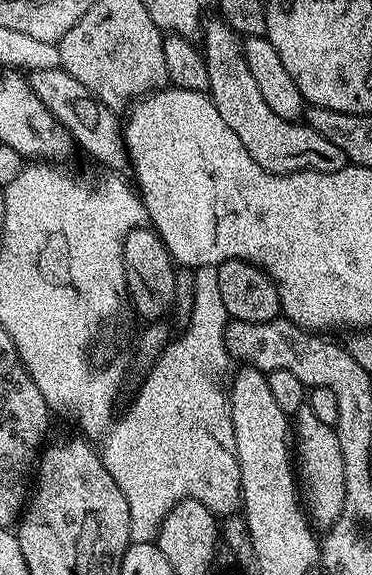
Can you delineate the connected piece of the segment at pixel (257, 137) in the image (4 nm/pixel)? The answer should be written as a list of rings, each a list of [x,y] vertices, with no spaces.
[[[222,17],[214,18],[208,18],[201,27],[201,50],[205,69],[209,69],[209,94],[217,113],[221,113],[225,125],[237,133],[249,157],[253,157],[261,169],[275,175],[288,175],[294,171],[333,173],[348,166],[345,153],[341,153],[333,141],[321,137],[321,133],[307,126],[306,122],[277,117],[277,113],[265,105],[261,92],[257,90],[257,81],[253,81],[249,73],[249,65],[245,65],[240,36]]]

